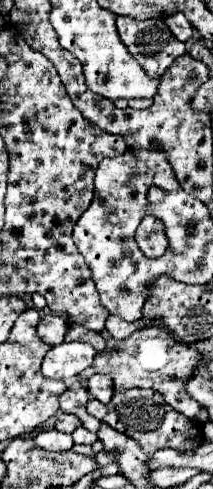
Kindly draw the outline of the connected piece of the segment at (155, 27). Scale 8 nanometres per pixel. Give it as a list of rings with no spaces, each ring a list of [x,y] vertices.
[[[118,16],[116,28],[128,52],[150,78],[160,78],[174,58],[186,54],[186,46],[174,38],[164,20],[134,20]]]

